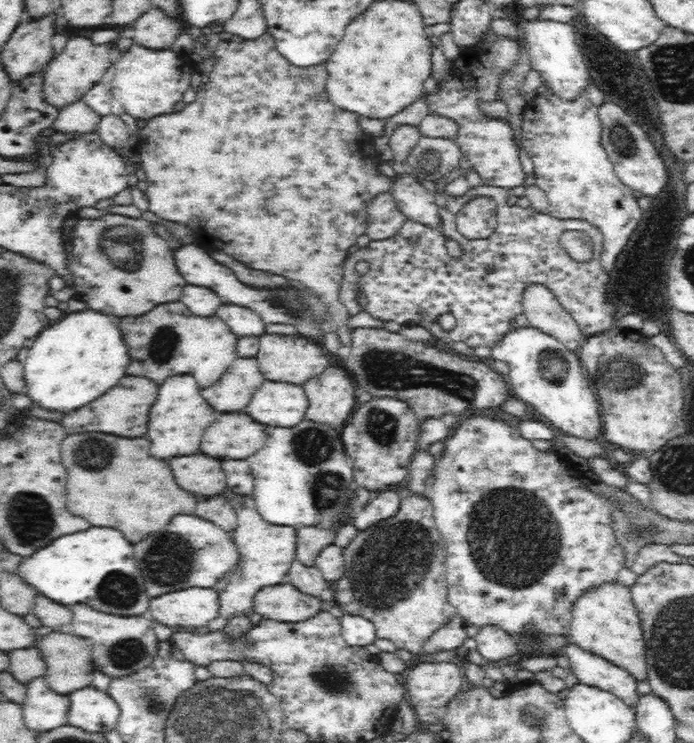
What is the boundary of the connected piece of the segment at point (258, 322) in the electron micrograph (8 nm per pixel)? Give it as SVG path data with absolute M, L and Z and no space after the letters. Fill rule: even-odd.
M223 303L215 314L226 323L232 334L241 338L259 339L266 333L266 323L255 310Z

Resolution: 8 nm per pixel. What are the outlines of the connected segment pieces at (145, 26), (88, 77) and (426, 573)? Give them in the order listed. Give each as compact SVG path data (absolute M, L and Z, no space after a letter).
M160 10L142 14L132 24L132 42L150 50L164 50L169 48L176 38L183 32L182 18L174 22Z
M72 38L68 40L64 52L60 56L56 56L50 64L47 64L42 72L42 101L49 104L51 108L60 111L72 103L82 101L83 96L98 82L107 80L106 70L110 66L110 46L94 45L88 38Z
M420 494L401 499L394 516L357 531L348 546L342 548L344 572L331 582L335 611L368 620L375 627L377 638L392 640L398 649L408 650L411 655L416 654L420 658L427 642L455 616L455 611L447 602L445 584L442 584L446 568L438 566L446 559L444 547L444 539L434 522L431 502Z

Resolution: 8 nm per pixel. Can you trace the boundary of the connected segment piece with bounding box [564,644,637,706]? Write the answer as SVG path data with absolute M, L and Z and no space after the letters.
M576 644L565 646L564 654L568 658L570 674L580 685L612 693L635 706L637 682L628 672Z

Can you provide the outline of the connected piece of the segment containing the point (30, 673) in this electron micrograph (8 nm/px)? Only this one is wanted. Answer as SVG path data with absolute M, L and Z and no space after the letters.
M26 648L10 652L10 672L20 684L27 684L31 680L47 674L47 667L38 648Z

